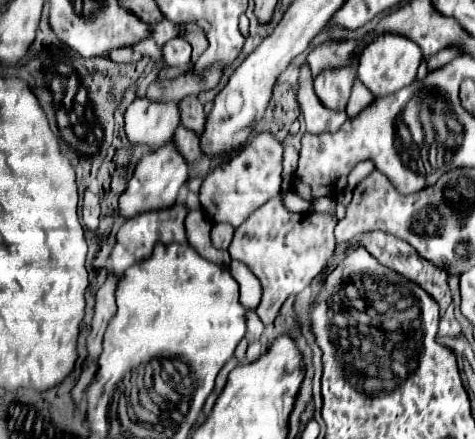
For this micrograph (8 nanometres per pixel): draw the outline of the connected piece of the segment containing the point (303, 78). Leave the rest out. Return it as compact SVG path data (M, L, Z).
M304 65L300 71L298 101L304 113L306 131L312 135L334 133L348 119L346 113L330 113L330 109L322 109L322 105L318 105L318 97L314 97L314 91L312 91L312 73L308 65Z

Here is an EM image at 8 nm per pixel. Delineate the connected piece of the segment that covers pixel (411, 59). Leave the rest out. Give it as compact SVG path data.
M382 33L376 39L372 39L370 45L366 45L360 53L360 67L358 67L358 79L376 95L390 95L400 91L402 87L408 87L418 73L418 67L422 63L424 55L422 49L410 41L408 37L394 35L394 33Z

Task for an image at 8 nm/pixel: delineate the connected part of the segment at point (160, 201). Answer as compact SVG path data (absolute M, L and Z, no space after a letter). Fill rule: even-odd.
M170 141L168 145L162 145L160 149L156 149L150 155L144 155L138 161L134 177L128 181L128 187L120 197L120 213L126 219L130 219L142 211L170 207L176 203L178 191L186 181L188 181L188 165L186 165L184 157L178 153L176 145Z

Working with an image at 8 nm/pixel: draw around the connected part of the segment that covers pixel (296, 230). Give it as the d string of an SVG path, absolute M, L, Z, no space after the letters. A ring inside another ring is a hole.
M278 195L262 205L262 209L256 209L234 231L228 253L232 259L246 263L248 269L260 279L264 293L256 313L264 325L272 325L284 301L308 287L312 279L326 267L336 249L336 224L337 219L332 215L314 214L314 220L311 220L311 213L291 213L282 203L282 195Z

